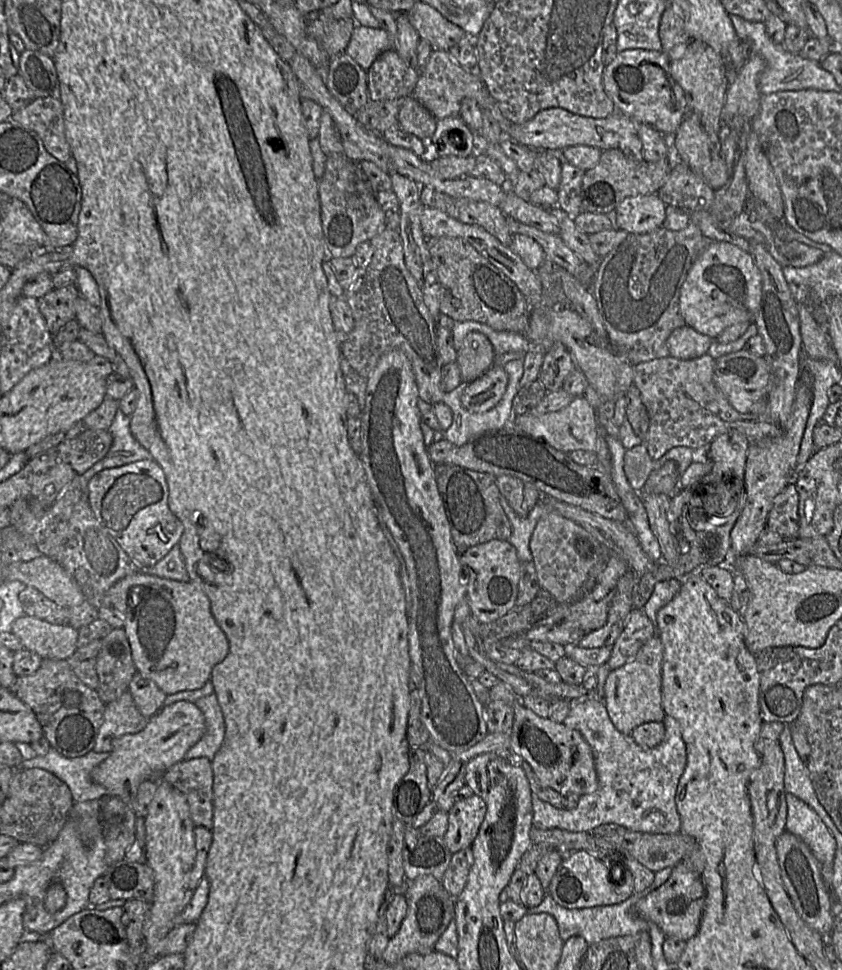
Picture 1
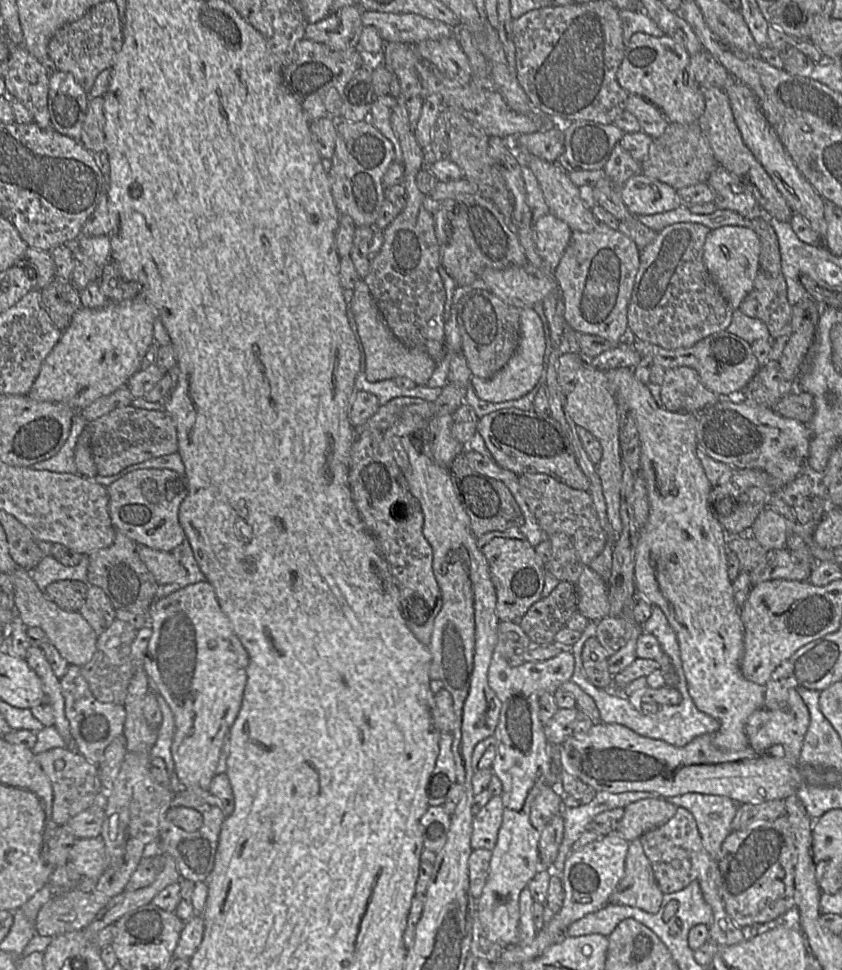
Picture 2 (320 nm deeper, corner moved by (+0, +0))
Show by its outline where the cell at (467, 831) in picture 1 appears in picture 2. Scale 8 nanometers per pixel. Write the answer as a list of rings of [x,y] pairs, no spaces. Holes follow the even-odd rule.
[[[501,795],[492,796],[487,804],[474,815],[471,847],[492,851],[496,845],[503,819]]]

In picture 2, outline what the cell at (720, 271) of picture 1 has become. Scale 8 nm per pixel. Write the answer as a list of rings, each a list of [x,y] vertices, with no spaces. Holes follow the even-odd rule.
[[[728,225],[708,234],[703,252],[703,262],[722,296],[734,309],[751,291],[760,268],[761,242],[757,233],[748,227]]]

